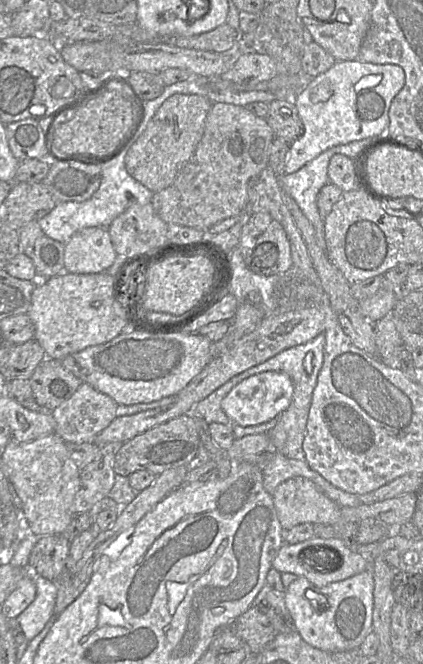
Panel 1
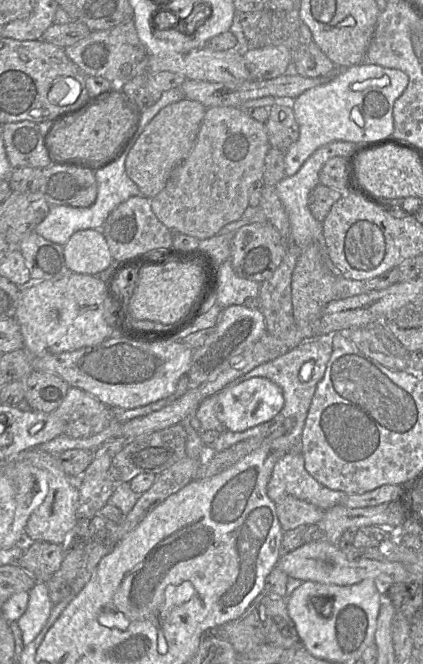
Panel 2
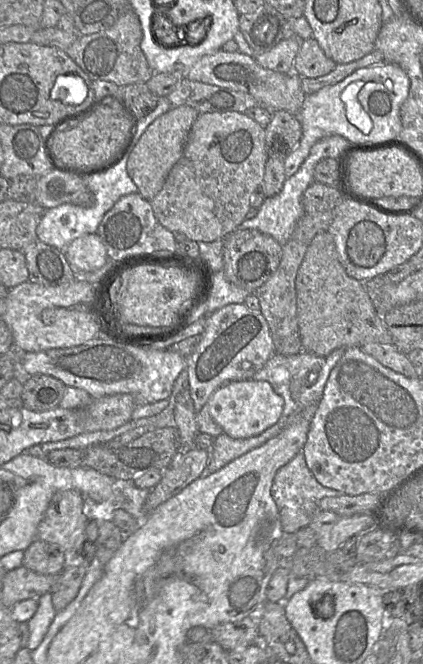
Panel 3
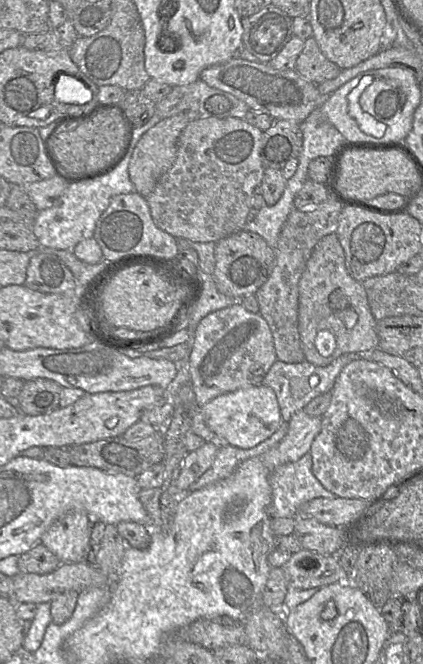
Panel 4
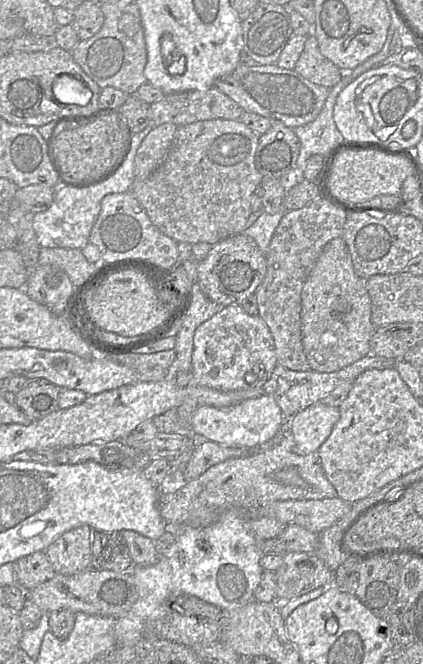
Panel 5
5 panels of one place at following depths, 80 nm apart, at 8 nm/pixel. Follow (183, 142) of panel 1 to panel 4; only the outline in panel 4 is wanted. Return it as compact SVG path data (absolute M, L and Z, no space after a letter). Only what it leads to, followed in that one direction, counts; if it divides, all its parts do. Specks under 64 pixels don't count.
M184 115L164 118L144 133L137 142L129 162L128 174L135 192L145 199L153 191L160 177L173 165L176 158L178 137L189 122Z

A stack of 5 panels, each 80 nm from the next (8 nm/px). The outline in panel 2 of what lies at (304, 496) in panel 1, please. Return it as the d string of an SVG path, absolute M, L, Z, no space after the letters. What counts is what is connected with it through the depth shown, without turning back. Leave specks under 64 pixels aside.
M286 496L276 504L277 516L284 532L299 526L318 524L325 511L293 496Z

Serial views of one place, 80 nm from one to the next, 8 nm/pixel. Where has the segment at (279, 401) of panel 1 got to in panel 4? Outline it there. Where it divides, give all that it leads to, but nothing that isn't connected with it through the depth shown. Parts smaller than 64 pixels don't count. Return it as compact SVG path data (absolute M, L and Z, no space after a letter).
M264 385L219 395L200 407L200 410L219 443L242 449L253 448L271 437L282 422L277 397L272 388Z

